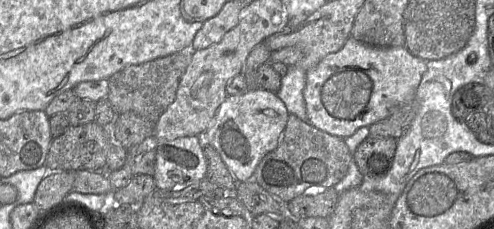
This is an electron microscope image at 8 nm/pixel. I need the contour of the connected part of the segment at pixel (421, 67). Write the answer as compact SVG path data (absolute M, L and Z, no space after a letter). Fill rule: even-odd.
M349 37L344 47L324 57L317 66L306 71L303 91L309 123L330 135L346 138L361 127L369 127L404 105L413 104L417 89L427 70L427 61L413 56L405 46L374 47Z

